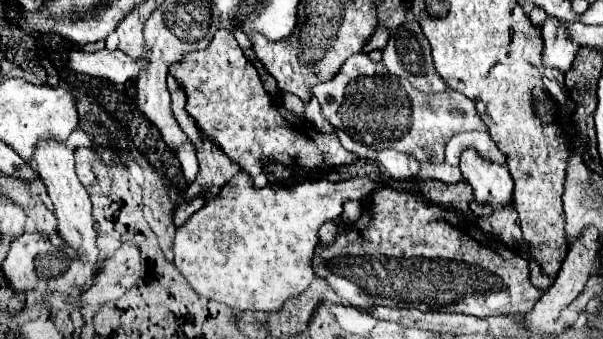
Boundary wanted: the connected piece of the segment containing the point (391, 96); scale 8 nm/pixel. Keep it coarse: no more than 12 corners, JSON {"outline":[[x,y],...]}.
{"outline":[[354,54],[314,86],[322,114],[370,150],[444,162],[482,128],[464,94],[420,92]]}

